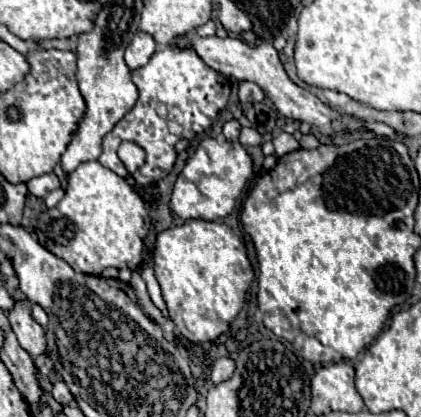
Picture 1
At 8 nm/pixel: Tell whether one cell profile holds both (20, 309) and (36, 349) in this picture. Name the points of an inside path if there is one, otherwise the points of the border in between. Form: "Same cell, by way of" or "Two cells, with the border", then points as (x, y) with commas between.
Same cell, by way of (26, 329)

